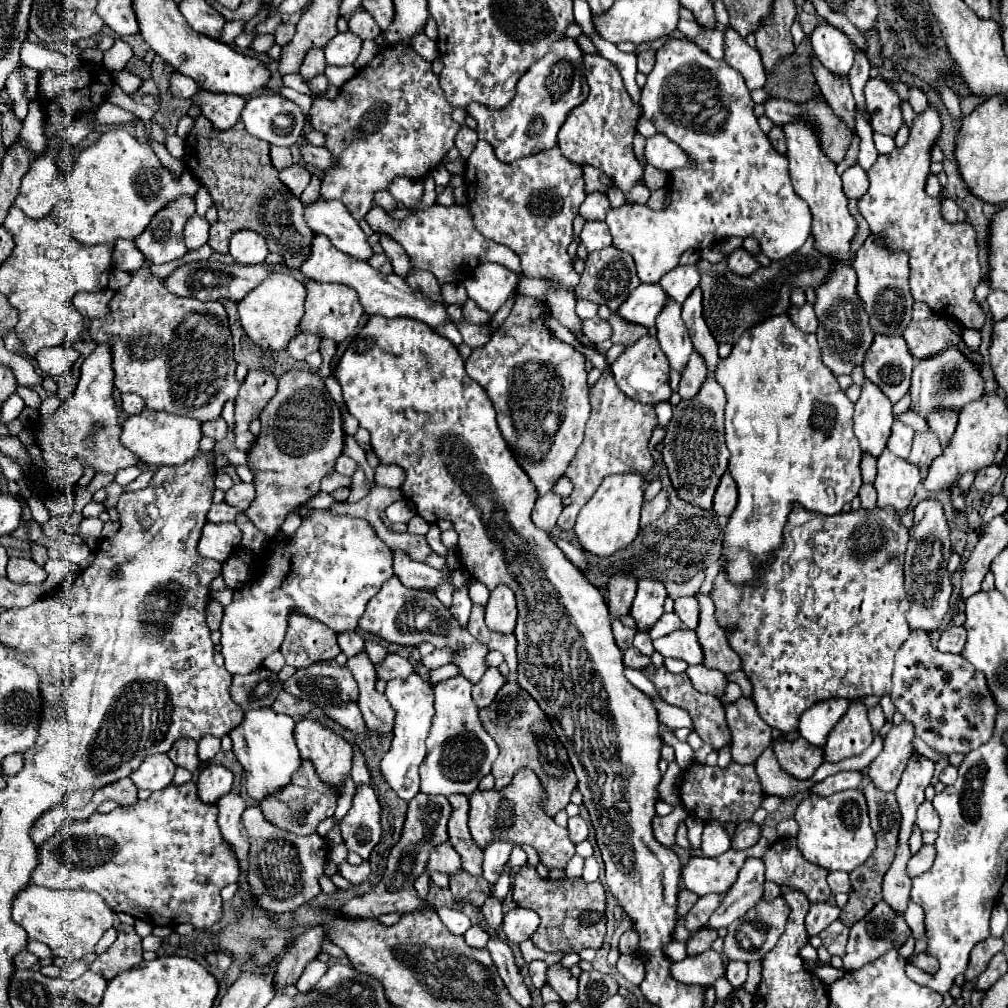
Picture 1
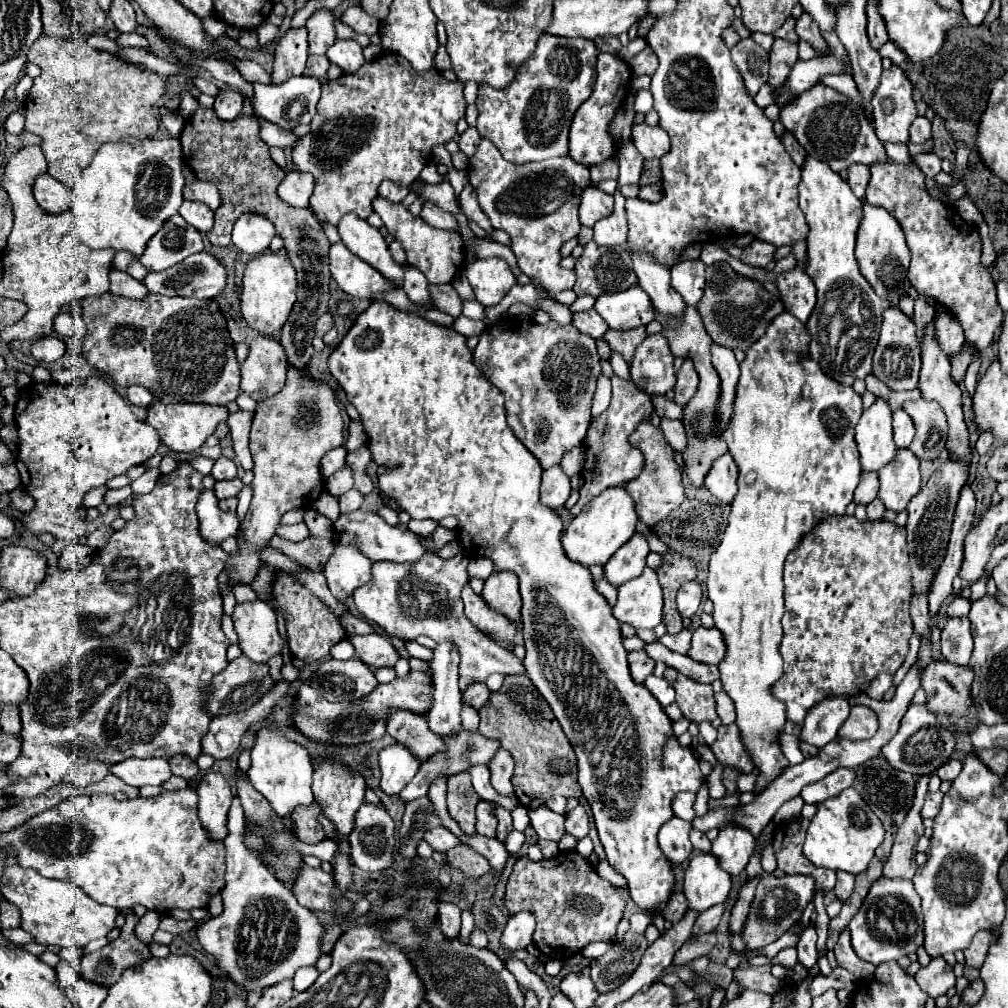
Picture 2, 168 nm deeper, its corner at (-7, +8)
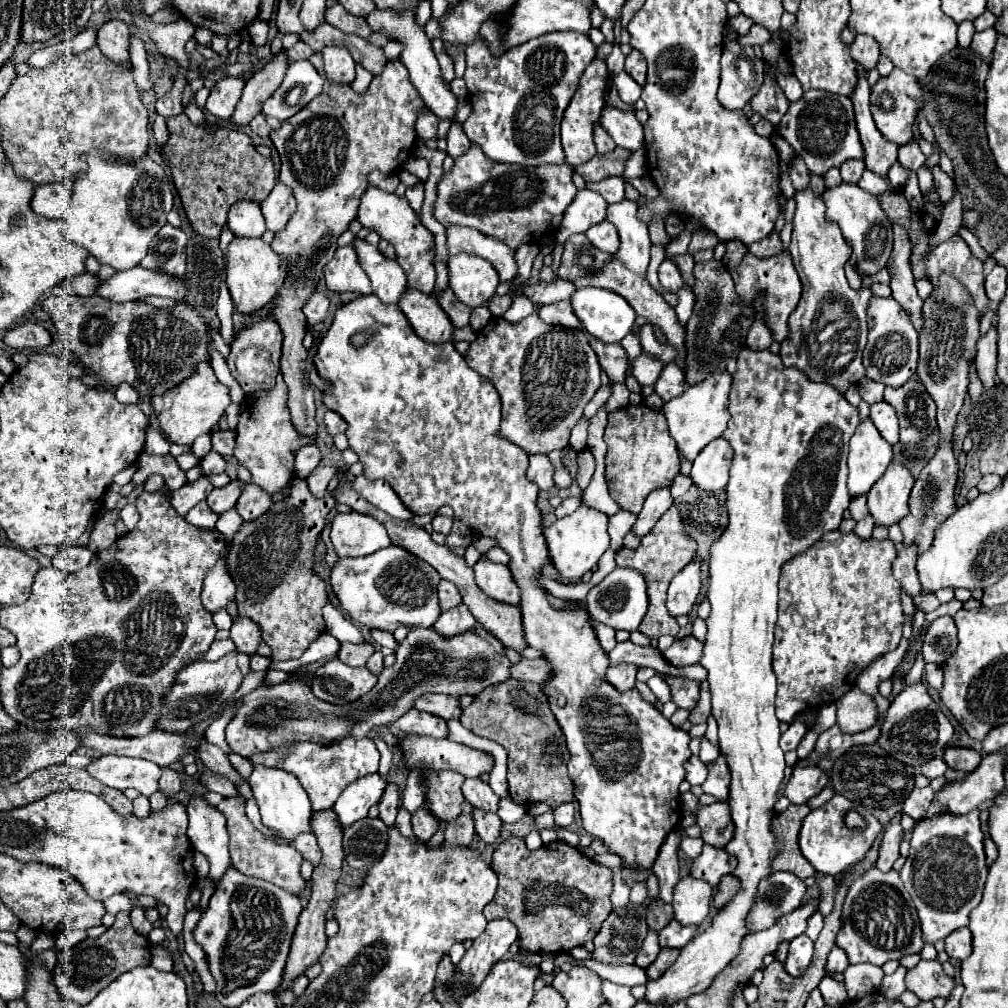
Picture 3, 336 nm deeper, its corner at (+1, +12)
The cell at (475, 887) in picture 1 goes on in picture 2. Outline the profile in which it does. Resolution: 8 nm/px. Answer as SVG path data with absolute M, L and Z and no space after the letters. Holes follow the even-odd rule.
M458 844L448 852L448 864L456 870L462 870L468 878L480 878L490 872L490 864L486 862L486 858L482 858L482 854L466 844Z

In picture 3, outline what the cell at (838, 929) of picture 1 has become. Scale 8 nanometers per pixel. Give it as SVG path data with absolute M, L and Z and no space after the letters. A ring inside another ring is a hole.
M834 946L832 952L828 954L826 970L828 970L828 972L844 972L848 964L850 964L850 962L848 962L848 958L846 958L846 952L842 952L838 946Z

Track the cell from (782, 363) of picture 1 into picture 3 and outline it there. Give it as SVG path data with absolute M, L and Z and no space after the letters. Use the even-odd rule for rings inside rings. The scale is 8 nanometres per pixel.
M744 348L742 354L738 354L738 370L732 374L732 392L730 392L730 422L728 422L728 428L724 430L722 438L726 438L730 442L730 446L734 448L734 460L732 460L732 468L730 468L730 482L726 486L726 494L728 494L728 500L726 500L726 508L728 508L728 526L724 528L724 532L720 534L720 538L712 544L710 548L710 564L708 564L708 600L712 604L712 612L708 616L708 634L706 634L706 644L704 644L704 652L702 652L702 658L700 658L700 664L708 670L708 682L710 682L710 692L712 692L712 716L716 718L718 722L718 748L720 752L726 756L728 760L728 766L730 766L730 772L732 772L732 782L730 782L730 796L728 796L728 804L732 808L732 820L734 820L734 826L736 826L736 832L734 832L734 838L726 844L726 850L730 854L734 854L738 858L738 866L736 870L732 872L734 876L740 878L742 882L742 892L738 892L732 902L722 908L716 916L714 916L714 922L712 926L694 936L690 940L688 946L682 948L678 960L658 978L658 980L650 980L646 984L646 996L644 1000L646 1002L662 1002L666 1000L668 1004L674 1004L678 1000L686 1000L688 996L696 994L696 992L702 992L710 986L710 982L714 980L714 976L738 954L738 948L740 948L740 942L742 938L748 934L746 926L744 926L744 920L746 920L746 914L748 910L752 908L754 904L754 894L756 894L756 888L758 888L758 882L762 878L766 878L770 874L770 862L774 860L774 856L778 854L780 846L776 844L772 832L770 832L770 810L774 808L776 804L776 792L780 788L780 782L784 780L784 770L786 770L786 762L784 762L784 752L780 748L780 728L778 728L778 718L776 718L776 706L774 706L774 698L776 698L776 674L772 670L772 644L774 644L774 624L776 624L776 610L778 610L778 576L780 576L780 568L784 562L788 562L790 558L794 558L796 554L804 552L806 548L810 548L814 542L820 540L820 536L828 530L836 530L842 522L842 512L848 508L848 502L850 502L850 494L848 494L848 488L846 488L846 474L848 474L848 466L846 466L846 456L848 456L848 440L850 436L854 434L858 422L860 422L860 416L858 416L858 408L852 406L844 394L838 394L838 390L834 390L834 386L830 384L816 384L816 382L810 382L810 378L806 378L806 374L802 374L802 370L798 368L784 368L782 360L778 354L772 354L768 348L766 350L752 350L752 348Z

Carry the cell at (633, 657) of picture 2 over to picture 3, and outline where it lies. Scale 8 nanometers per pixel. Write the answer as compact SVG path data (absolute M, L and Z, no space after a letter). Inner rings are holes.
M618 664L618 666L610 666L606 672L606 680L610 684L614 684L618 690L630 690L636 684L636 666L630 664Z

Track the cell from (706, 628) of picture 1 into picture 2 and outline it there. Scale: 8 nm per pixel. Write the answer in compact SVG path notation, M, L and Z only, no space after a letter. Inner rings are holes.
M700 626L694 630L690 650L688 650L688 656L692 660L702 664L710 664L710 662L718 664L722 660L722 654L724 654L724 642L716 628L706 630Z

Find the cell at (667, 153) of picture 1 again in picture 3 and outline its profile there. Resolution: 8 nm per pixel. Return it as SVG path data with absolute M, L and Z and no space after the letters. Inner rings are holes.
M606 106L602 110L600 124L620 148L640 150L644 146L644 128L636 120L634 112L622 112L614 106Z

